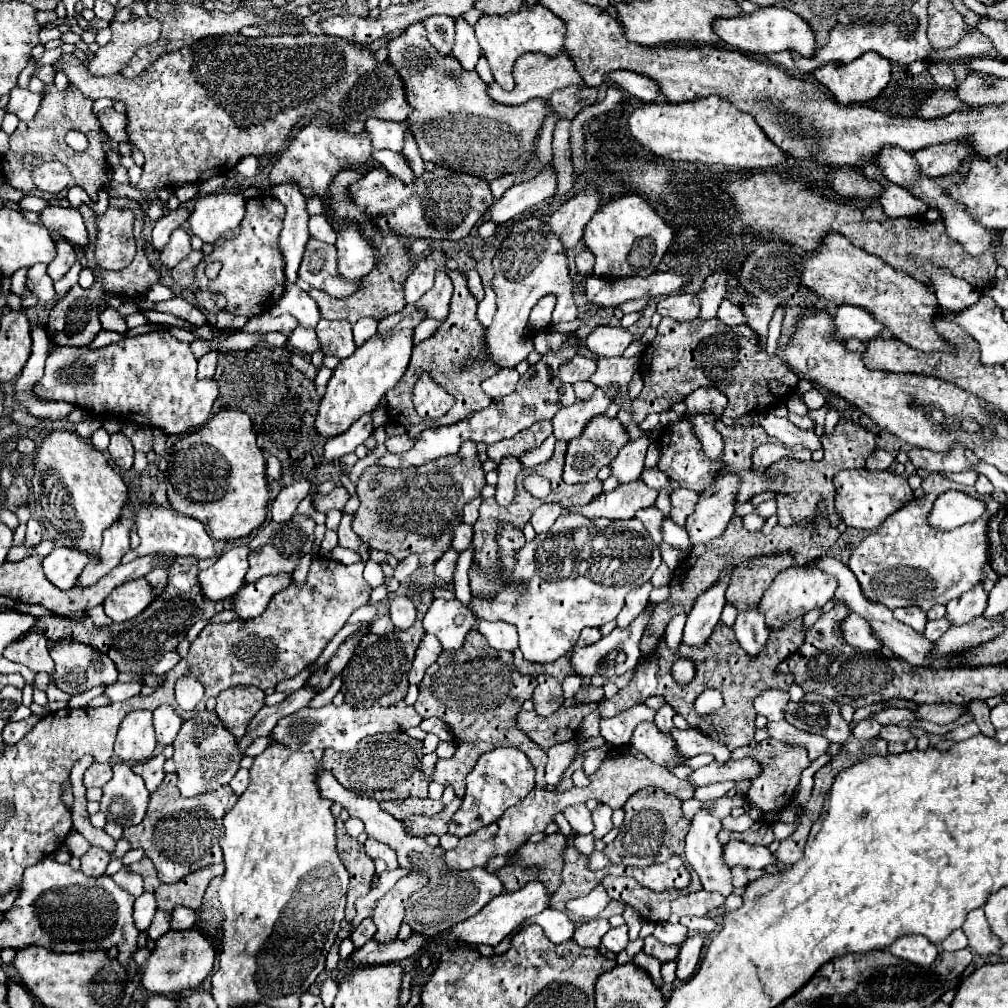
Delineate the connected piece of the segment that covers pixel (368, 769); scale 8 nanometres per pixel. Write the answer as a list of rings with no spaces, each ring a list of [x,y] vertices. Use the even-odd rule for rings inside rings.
[[[380,733],[370,739],[358,743],[354,751],[338,753],[334,749],[326,749],[322,757],[322,767],[330,769],[330,773],[338,779],[346,789],[372,797],[376,801],[396,801],[406,797],[426,797],[428,781],[422,779],[420,759],[422,759],[422,741],[412,739],[406,733]]]

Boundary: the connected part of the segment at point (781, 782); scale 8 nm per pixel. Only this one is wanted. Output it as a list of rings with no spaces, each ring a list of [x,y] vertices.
[[[766,739],[762,743],[758,743],[758,747],[740,747],[736,753],[732,753],[732,757],[736,755],[736,759],[742,759],[746,755],[754,755],[760,763],[762,763],[762,775],[758,779],[752,779],[752,787],[748,791],[748,799],[754,801],[754,805],[758,809],[762,809],[764,813],[768,811],[780,811],[782,807],[786,807],[794,793],[796,793],[796,787],[800,783],[800,773],[810,765],[808,761],[808,753],[804,747],[798,747],[798,745],[788,745],[788,743],[780,743],[776,739]]]

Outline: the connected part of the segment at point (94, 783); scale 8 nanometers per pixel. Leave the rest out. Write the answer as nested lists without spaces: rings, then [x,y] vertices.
[[[92,763],[84,773],[86,787],[104,787],[110,781],[110,765],[108,763]]]

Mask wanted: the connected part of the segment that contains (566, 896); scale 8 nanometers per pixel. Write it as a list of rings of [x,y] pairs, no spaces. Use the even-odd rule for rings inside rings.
[[[572,831],[566,839],[568,845],[564,849],[564,869],[562,869],[562,883],[556,889],[556,893],[550,899],[550,907],[552,909],[560,909],[566,911],[566,901],[570,901],[572,897],[582,897],[588,895],[606,875],[606,867],[602,871],[596,873],[588,869],[588,857],[580,855],[574,847],[572,847],[572,837],[576,835],[576,831]]]

